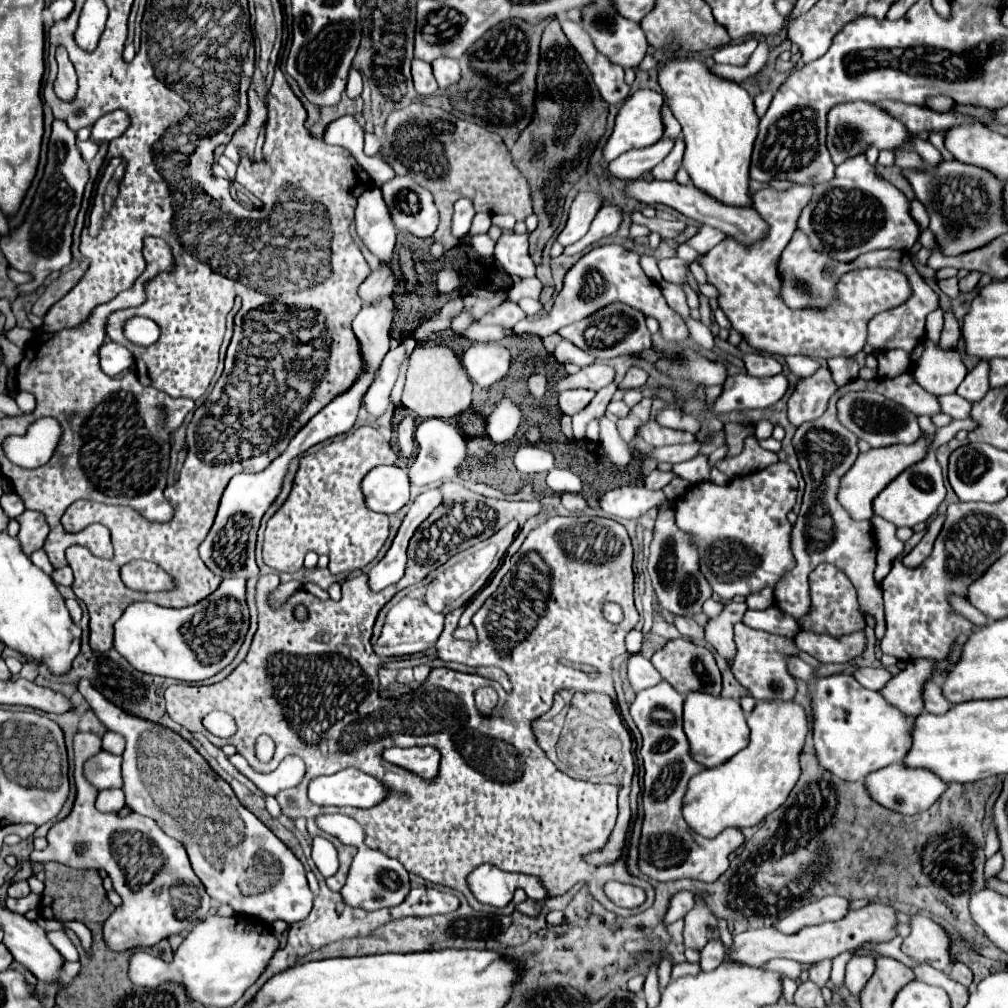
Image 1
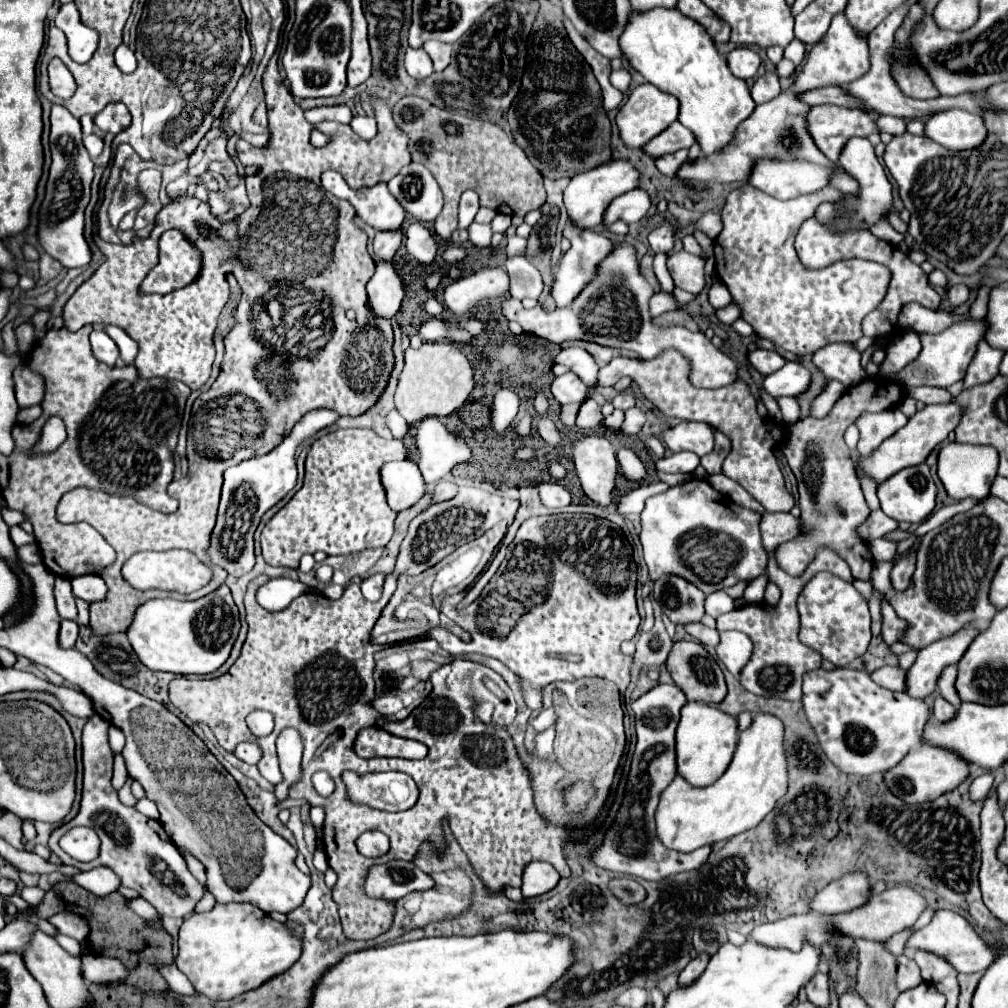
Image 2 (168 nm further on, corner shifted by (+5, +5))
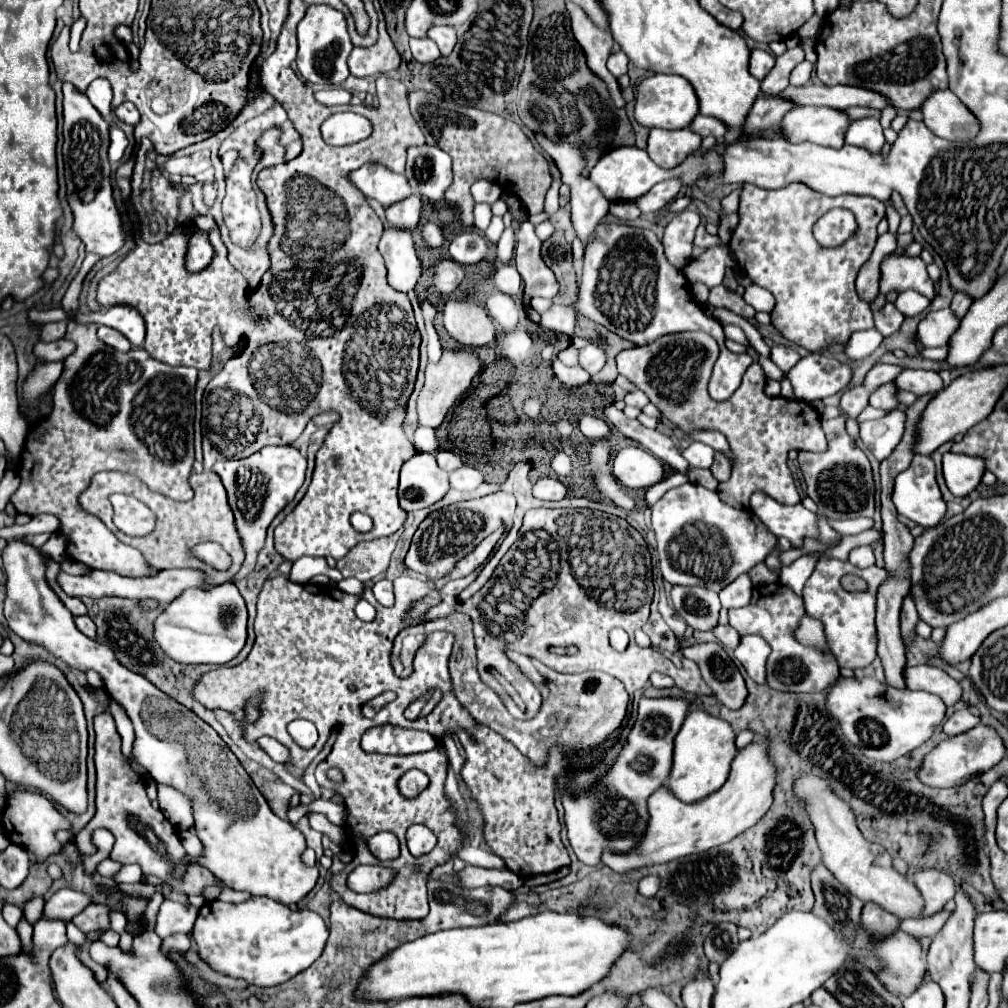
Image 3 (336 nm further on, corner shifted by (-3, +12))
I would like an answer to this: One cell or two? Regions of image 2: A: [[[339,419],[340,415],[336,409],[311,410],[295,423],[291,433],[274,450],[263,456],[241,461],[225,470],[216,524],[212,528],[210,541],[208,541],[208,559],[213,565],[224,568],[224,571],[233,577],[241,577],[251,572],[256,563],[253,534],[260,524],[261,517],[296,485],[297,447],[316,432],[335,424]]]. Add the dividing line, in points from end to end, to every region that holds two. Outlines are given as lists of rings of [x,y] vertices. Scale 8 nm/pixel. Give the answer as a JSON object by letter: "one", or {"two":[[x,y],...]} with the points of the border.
{"A":"one"}

